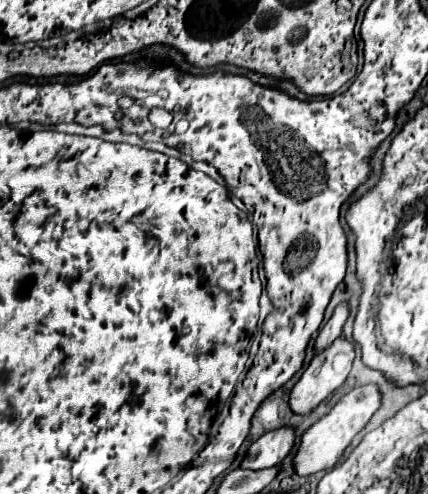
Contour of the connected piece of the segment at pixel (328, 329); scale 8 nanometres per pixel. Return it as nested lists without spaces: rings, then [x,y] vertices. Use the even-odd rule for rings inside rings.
[[[339,304],[331,316],[331,320],[321,328],[317,340],[315,340],[315,354],[323,352],[327,346],[331,346],[339,336],[341,336],[341,328],[345,324],[349,316],[349,306],[347,304]]]

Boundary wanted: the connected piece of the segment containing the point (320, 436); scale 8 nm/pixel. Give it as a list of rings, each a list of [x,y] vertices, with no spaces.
[[[375,384],[359,386],[359,388],[353,388],[349,394],[345,394],[331,408],[329,414],[325,414],[321,420],[317,420],[313,426],[309,426],[303,432],[297,454],[293,456],[295,472],[299,476],[311,476],[311,474],[321,472],[321,470],[331,470],[337,464],[337,460],[341,458],[341,454],[345,452],[345,448],[351,444],[355,434],[359,430],[363,430],[363,426],[371,420],[371,416],[379,408],[379,404],[381,404],[381,394],[379,394]]]

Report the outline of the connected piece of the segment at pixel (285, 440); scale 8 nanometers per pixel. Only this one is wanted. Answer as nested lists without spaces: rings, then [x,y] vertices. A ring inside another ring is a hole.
[[[279,428],[267,432],[249,446],[245,458],[241,460],[241,468],[263,470],[277,466],[291,452],[293,442],[295,442],[295,434],[291,428]]]

